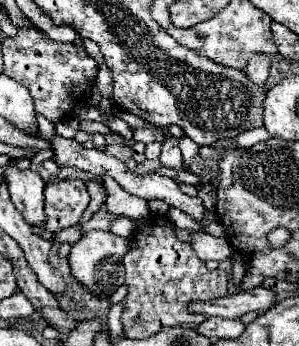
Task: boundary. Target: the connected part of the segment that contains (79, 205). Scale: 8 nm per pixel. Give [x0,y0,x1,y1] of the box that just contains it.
[43,180,87,232]

